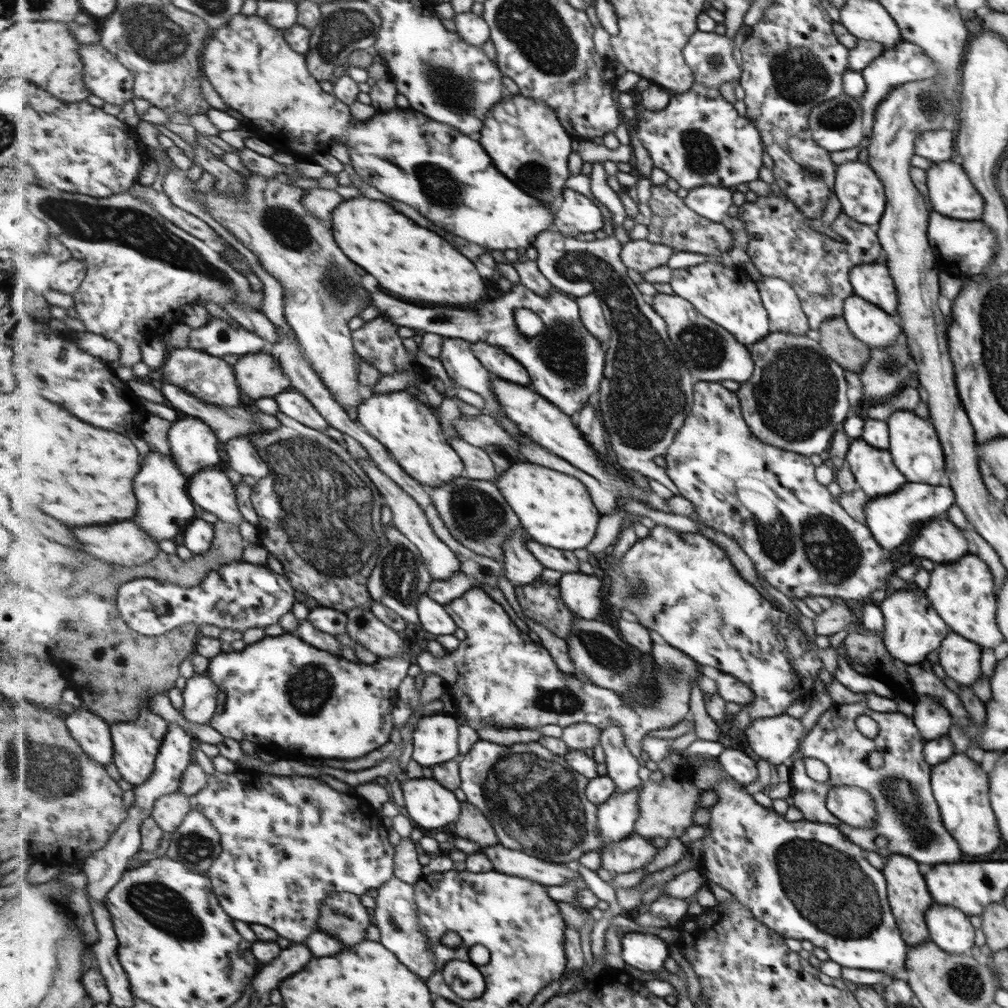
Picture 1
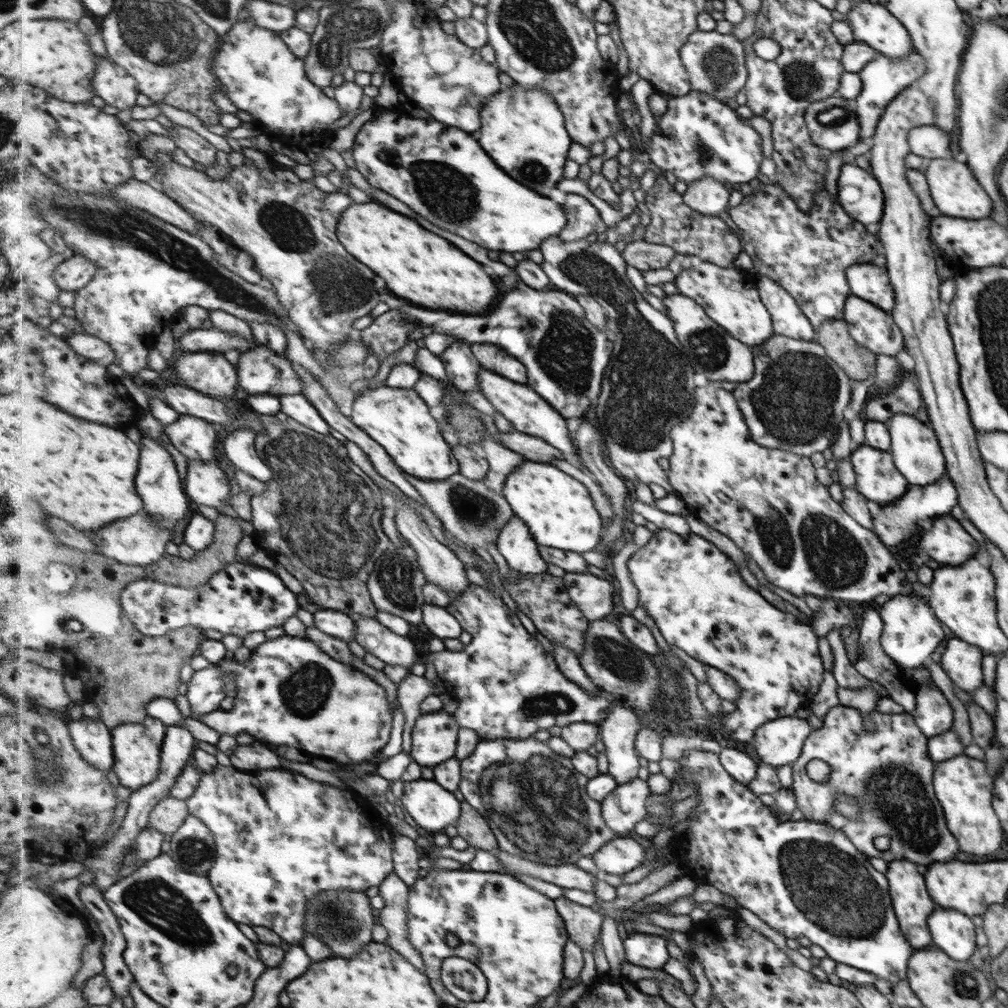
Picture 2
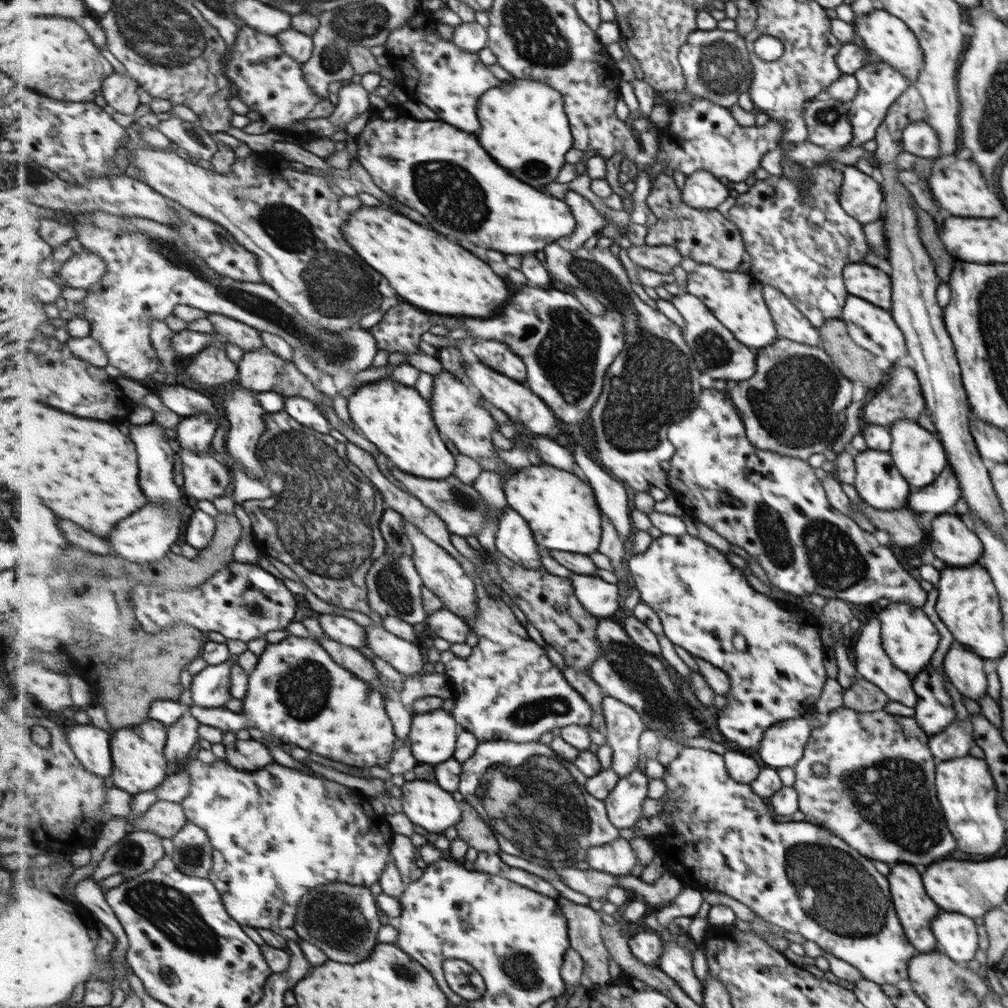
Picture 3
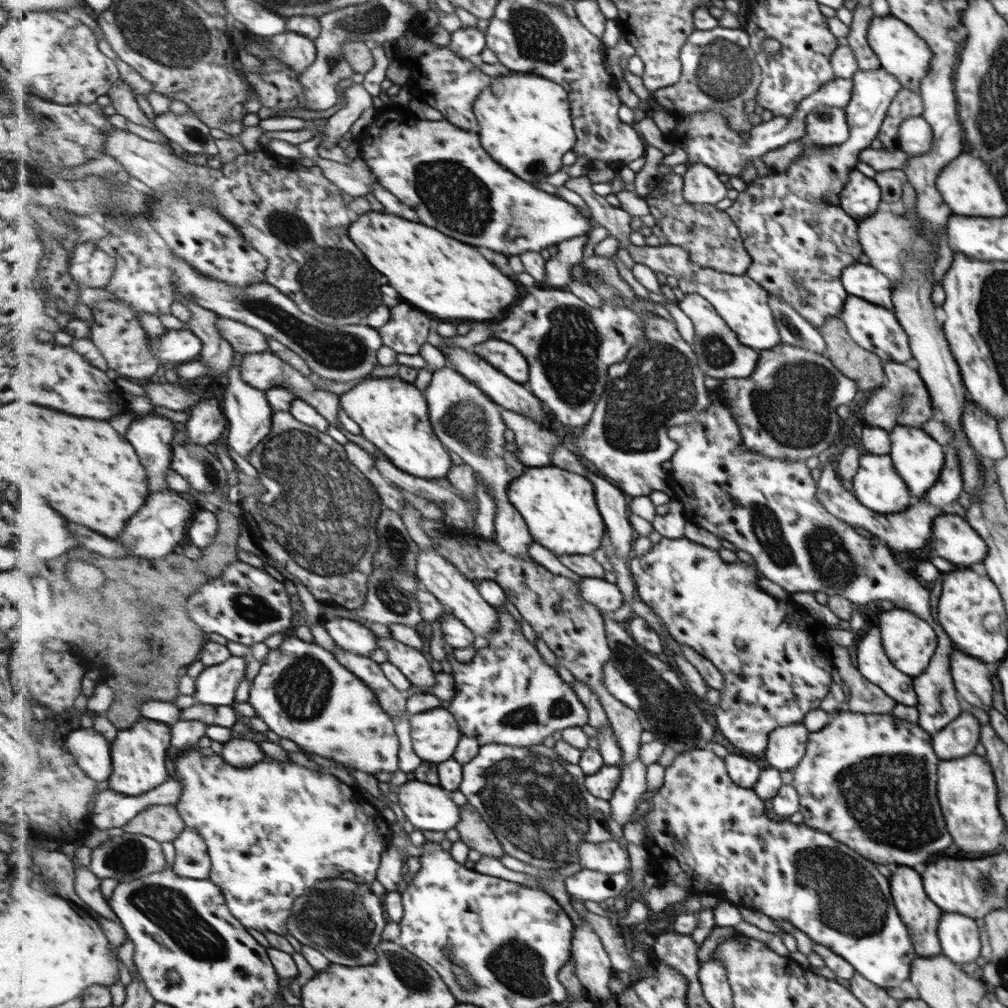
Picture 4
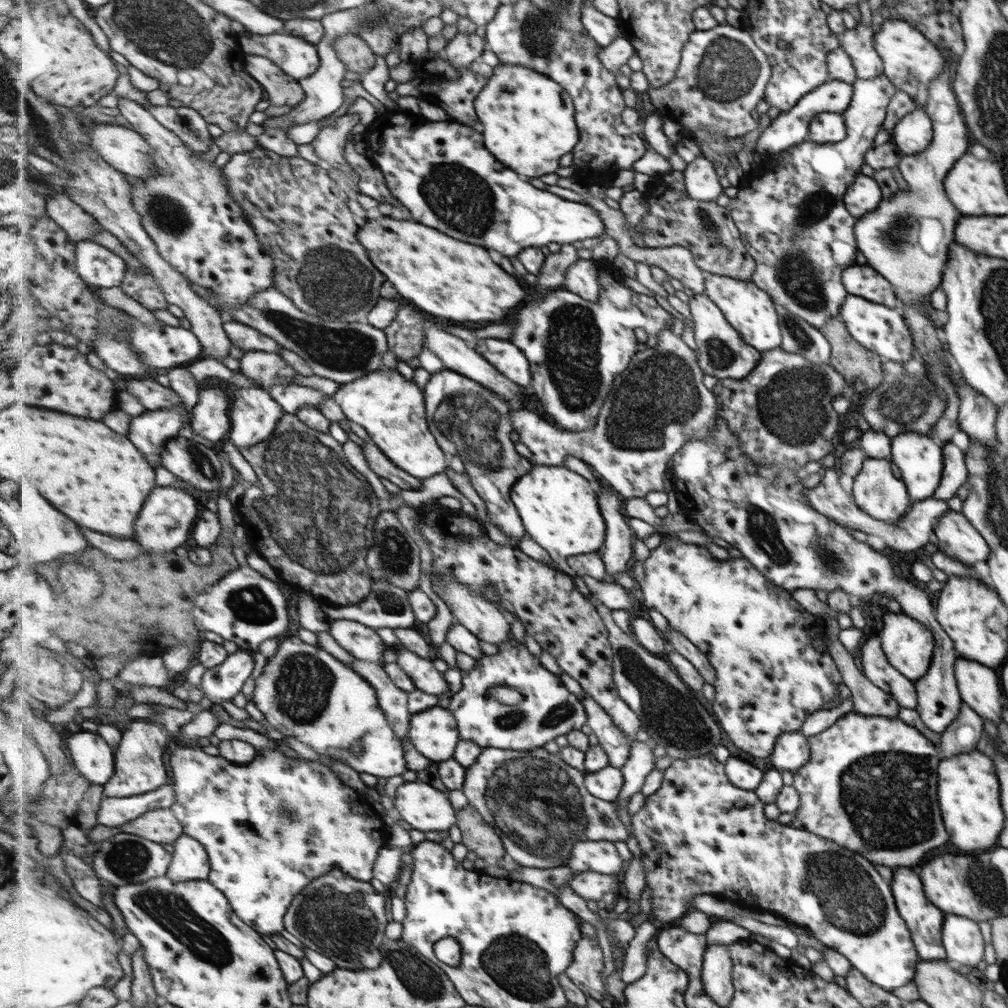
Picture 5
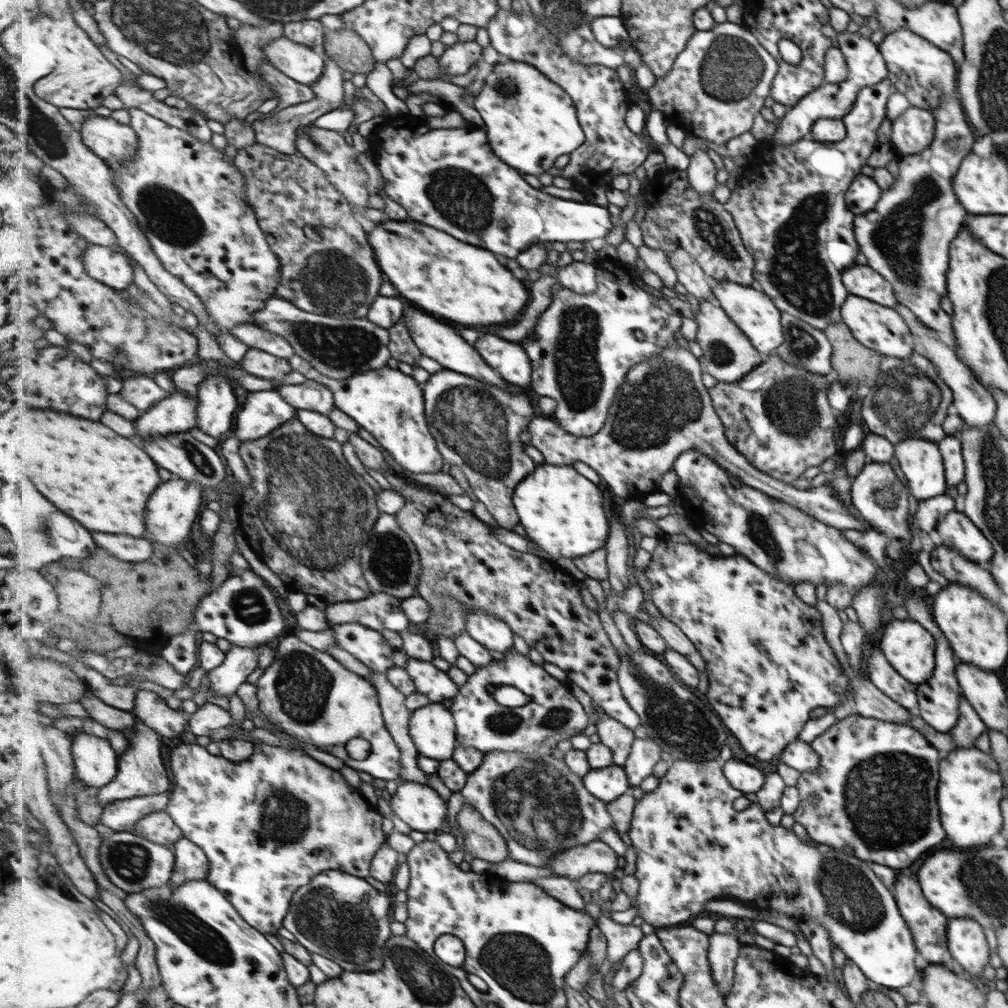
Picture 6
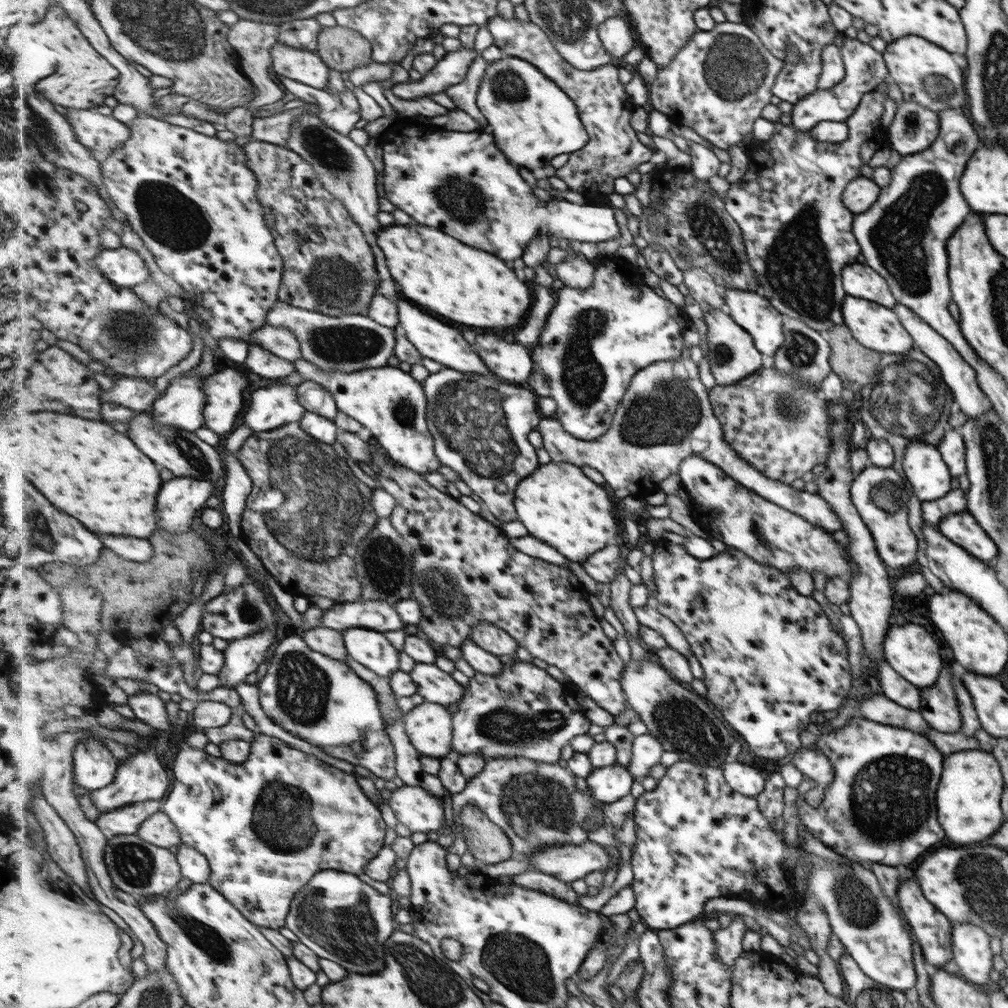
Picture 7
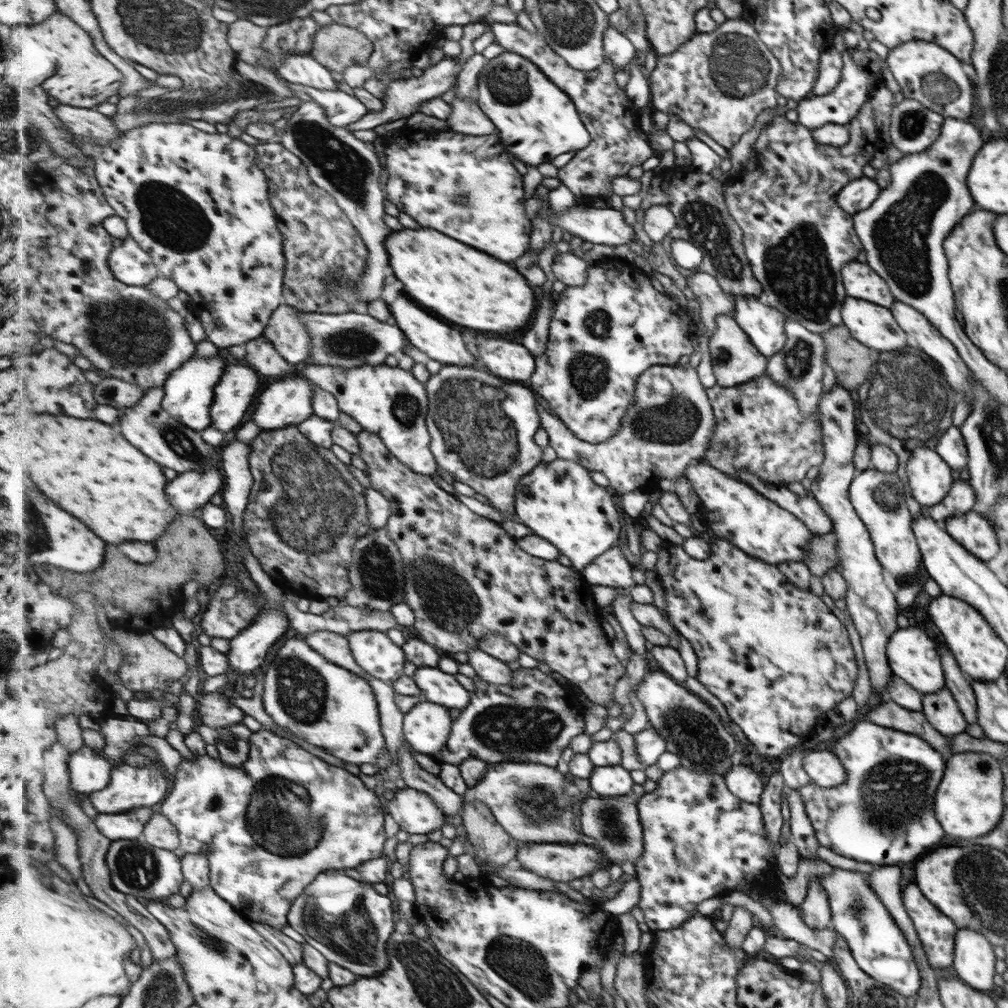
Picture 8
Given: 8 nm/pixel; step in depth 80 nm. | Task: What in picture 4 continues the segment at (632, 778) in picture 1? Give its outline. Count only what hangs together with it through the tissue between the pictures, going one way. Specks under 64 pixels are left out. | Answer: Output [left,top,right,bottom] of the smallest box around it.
[433,526,643,767]

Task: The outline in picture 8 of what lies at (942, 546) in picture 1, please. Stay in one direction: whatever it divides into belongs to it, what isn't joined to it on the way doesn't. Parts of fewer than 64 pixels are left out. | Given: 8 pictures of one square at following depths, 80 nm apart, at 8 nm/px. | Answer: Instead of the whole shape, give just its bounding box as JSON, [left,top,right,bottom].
[942,510,999,562]

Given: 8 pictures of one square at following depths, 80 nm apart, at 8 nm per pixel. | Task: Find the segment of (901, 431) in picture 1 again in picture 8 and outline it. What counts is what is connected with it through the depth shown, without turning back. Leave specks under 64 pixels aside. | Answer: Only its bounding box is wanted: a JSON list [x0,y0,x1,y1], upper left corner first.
[905,447,951,508]

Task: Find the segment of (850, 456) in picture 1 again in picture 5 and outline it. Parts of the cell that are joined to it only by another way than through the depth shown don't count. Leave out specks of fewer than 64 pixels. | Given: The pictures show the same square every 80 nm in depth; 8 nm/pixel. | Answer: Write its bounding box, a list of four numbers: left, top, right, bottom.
[851,458,909,524]

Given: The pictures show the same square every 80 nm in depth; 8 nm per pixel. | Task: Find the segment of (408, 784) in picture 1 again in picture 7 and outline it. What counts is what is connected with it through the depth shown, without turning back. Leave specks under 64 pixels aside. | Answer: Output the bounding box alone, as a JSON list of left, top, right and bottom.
[387,784,445,834]

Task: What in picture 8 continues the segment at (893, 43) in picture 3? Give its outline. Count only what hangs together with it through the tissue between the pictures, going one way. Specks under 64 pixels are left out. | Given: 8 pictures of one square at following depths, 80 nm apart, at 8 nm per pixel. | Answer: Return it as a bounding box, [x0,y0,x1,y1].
[885,40,973,120]

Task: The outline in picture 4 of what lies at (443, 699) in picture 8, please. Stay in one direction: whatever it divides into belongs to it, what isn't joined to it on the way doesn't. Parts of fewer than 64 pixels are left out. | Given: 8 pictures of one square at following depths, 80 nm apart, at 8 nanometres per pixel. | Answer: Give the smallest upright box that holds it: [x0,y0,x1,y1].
[377,637,437,688]

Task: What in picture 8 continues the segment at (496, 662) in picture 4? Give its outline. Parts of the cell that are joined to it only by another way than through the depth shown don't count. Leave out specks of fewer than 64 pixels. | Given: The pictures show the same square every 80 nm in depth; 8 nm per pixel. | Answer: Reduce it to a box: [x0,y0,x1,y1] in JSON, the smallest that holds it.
[434,667,586,768]

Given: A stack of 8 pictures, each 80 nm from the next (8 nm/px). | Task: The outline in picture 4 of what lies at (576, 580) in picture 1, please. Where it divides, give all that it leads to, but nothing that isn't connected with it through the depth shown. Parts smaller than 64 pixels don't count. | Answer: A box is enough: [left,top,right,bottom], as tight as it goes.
[578,577,623,614]

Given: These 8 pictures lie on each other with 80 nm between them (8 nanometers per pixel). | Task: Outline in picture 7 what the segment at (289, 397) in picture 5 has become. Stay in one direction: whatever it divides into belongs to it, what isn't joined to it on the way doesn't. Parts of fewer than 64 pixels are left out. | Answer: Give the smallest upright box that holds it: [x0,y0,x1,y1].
[297,380,340,420]

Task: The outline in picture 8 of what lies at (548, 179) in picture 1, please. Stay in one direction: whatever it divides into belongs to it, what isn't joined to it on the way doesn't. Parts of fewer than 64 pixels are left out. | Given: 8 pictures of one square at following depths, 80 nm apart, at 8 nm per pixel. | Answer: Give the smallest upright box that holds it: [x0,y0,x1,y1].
[477,50,592,166]

